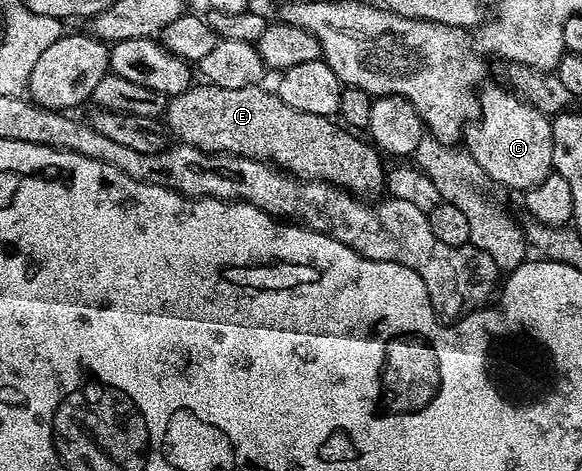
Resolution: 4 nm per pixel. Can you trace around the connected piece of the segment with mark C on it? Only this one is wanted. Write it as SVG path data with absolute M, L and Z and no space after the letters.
M505 85L485 86L476 98L476 117L464 130L465 149L480 164L491 183L499 182L519 192L531 190L554 169L551 119Z

